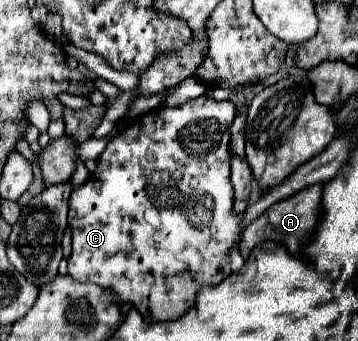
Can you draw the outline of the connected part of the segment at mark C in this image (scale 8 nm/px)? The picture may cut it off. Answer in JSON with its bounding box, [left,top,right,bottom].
[69,95,241,321]

